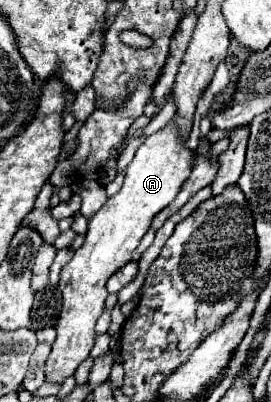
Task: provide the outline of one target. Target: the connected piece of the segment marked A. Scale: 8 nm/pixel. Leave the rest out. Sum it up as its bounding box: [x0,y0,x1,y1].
[44,126,194,384]

